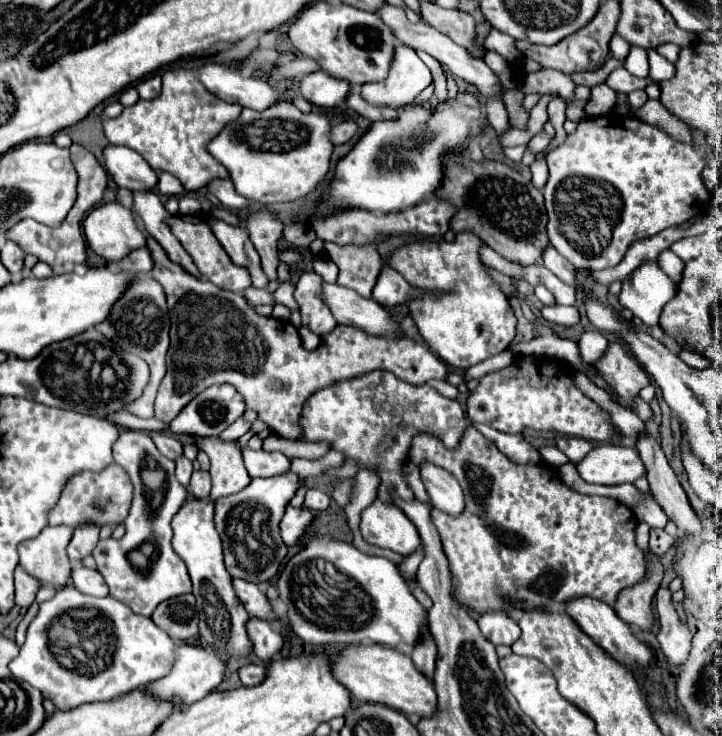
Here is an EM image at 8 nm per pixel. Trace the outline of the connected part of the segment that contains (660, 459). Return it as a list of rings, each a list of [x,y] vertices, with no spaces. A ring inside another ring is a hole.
[[[641,433],[641,435],[637,437],[637,451],[639,451],[639,455],[641,455],[641,461],[645,463],[647,481],[649,481],[649,485],[651,485],[651,495],[655,497],[655,501],[663,507],[663,511],[667,513],[667,517],[669,517],[679,529],[683,529],[687,535],[697,535],[697,533],[701,531],[701,523],[699,523],[697,515],[695,515],[695,511],[691,509],[691,505],[689,505],[689,501],[687,501],[687,495],[685,495],[685,491],[683,491],[683,487],[681,487],[677,475],[673,473],[671,465],[667,463],[667,457],[665,457],[661,445],[659,445],[655,439],[651,439],[647,433]]]

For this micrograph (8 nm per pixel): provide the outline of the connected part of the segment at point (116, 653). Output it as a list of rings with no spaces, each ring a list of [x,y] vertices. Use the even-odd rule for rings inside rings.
[[[67,583],[63,589],[57,589],[55,597],[43,601],[39,605],[39,613],[29,625],[27,641],[21,647],[19,655],[11,661],[9,669],[17,679],[27,681],[29,685],[37,687],[43,697],[49,697],[57,709],[71,709],[91,701],[111,701],[119,695],[125,695],[137,687],[143,687],[151,681],[165,677],[173,667],[173,639],[163,633],[149,617],[133,613],[115,597],[87,597],[79,593],[73,583]],[[69,609],[91,609],[93,611],[93,637],[97,641],[97,651],[89,661],[83,665],[77,661],[71,667],[61,665],[55,655],[49,651],[47,629],[51,627],[53,619],[63,615]]]

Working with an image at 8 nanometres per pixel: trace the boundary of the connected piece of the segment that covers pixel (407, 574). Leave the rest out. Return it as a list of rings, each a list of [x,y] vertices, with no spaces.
[[[417,549],[409,559],[405,559],[405,561],[401,563],[401,567],[399,567],[401,575],[403,575],[405,579],[413,579],[421,561],[423,561],[423,549]]]

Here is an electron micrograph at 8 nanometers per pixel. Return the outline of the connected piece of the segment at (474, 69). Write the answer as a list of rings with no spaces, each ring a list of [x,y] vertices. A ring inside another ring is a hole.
[[[385,3],[385,5],[379,9],[379,15],[381,15],[381,19],[393,29],[395,37],[401,39],[401,43],[413,47],[415,51],[425,51],[425,53],[429,53],[429,55],[435,57],[445,69],[449,69],[455,77],[461,77],[461,79],[473,83],[473,85],[483,93],[485,99],[499,93],[499,79],[497,79],[497,75],[485,65],[485,61],[469,55],[463,47],[459,47],[457,43],[453,43],[449,37],[445,37],[445,35],[439,33],[437,29],[433,29],[433,27],[429,27],[429,25],[421,25],[421,23],[417,23],[417,25],[409,23],[409,21],[405,19],[405,9],[403,9],[403,7],[393,7],[393,5],[389,5],[389,3]]]

